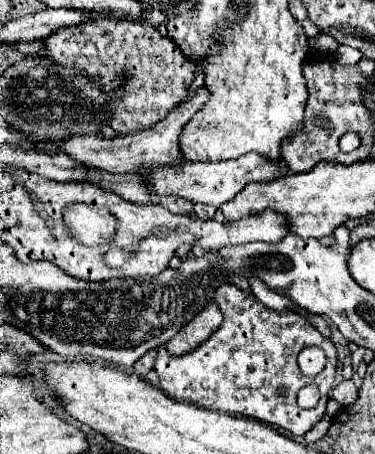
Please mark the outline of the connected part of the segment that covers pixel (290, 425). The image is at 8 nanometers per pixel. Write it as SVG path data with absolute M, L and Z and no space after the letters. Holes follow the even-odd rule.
M221 284L215 300L223 312L223 324L209 340L191 354L179 358L169 356L165 346L159 348L155 372L159 374L161 388L175 400L193 402L207 410L241 414L283 428L293 436L303 436L325 414L329 390L335 380L335 344L311 326L305 316L291 310L271 310L255 296L243 294L233 284ZM309 346L319 346L327 354L325 370L313 378L303 376L297 366L297 354ZM307 384L319 386L321 400L319 406L301 410L297 406L297 392Z

